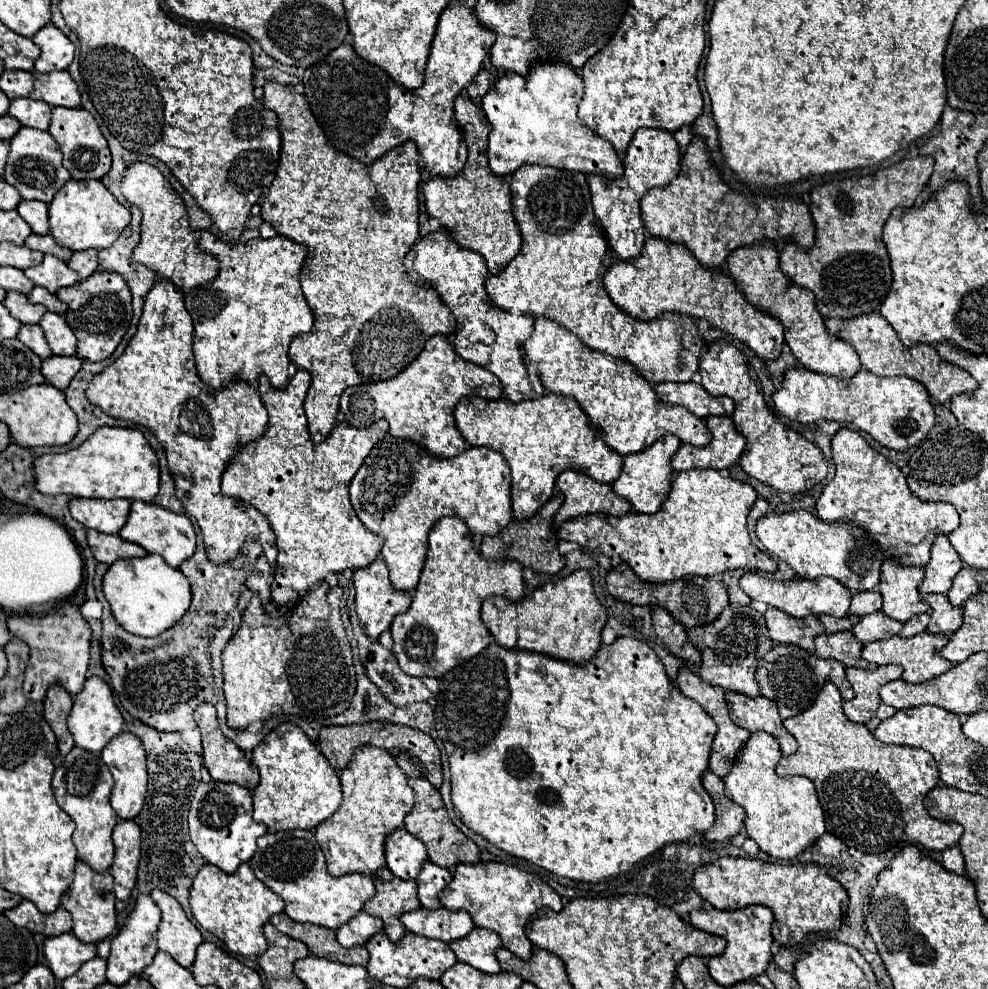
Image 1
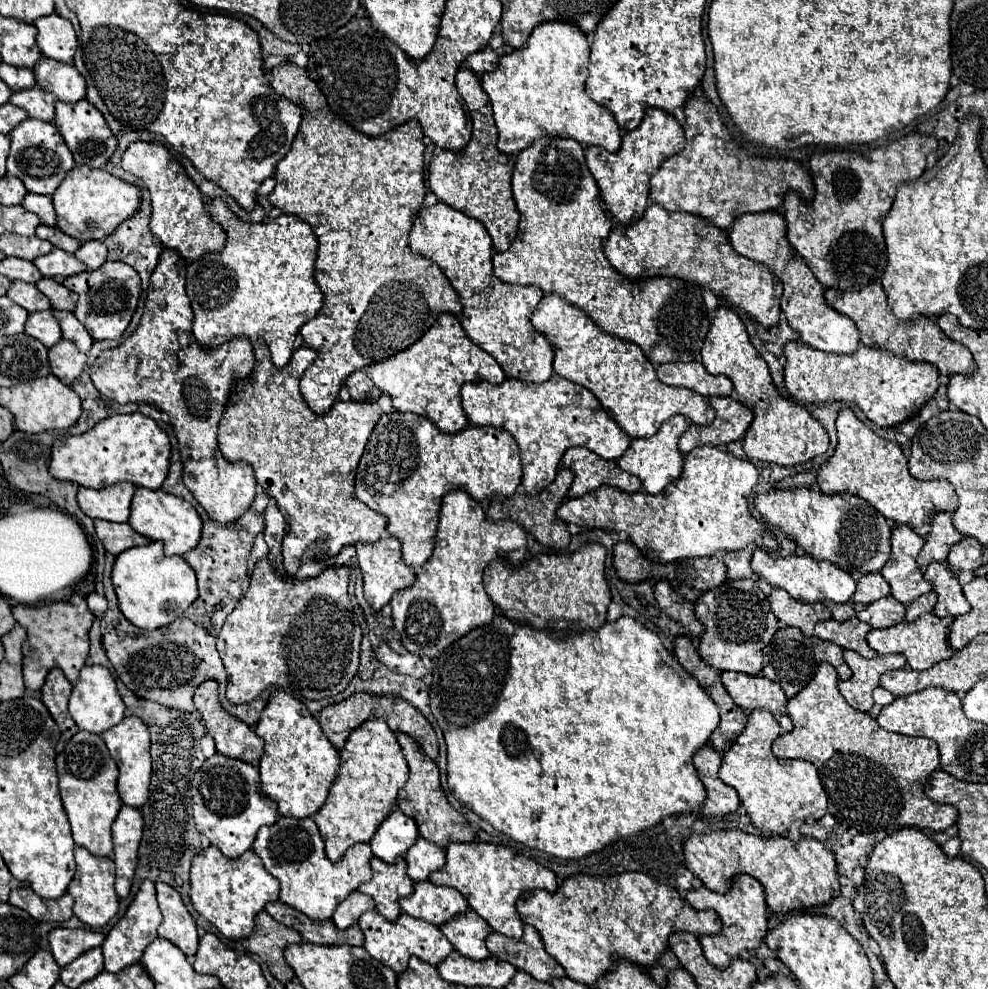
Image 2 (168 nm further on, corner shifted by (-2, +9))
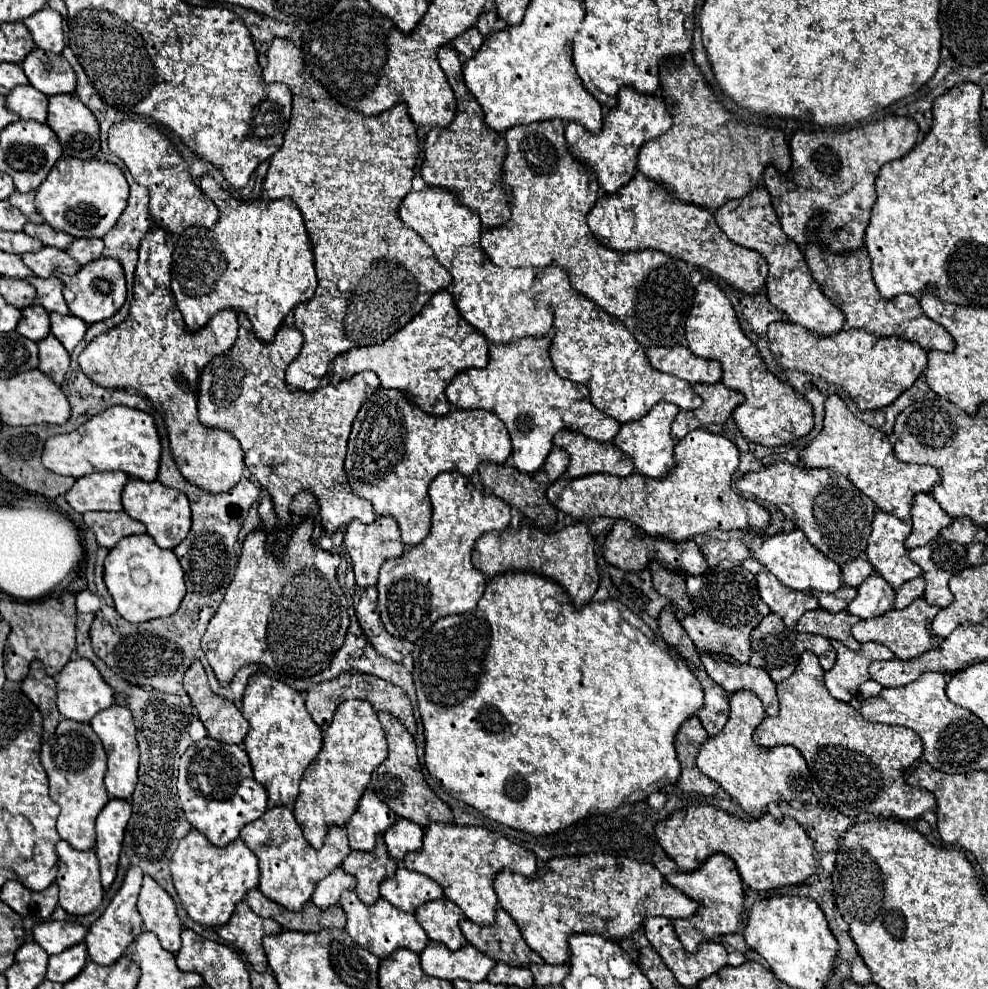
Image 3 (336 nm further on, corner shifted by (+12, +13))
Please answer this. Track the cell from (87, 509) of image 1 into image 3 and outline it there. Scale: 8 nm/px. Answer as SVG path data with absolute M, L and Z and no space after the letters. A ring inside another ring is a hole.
M120 471L110 473L92 473L80 477L72 489L66 493L66 501L78 513L86 511L120 511L122 509L122 489L128 481L128 475Z

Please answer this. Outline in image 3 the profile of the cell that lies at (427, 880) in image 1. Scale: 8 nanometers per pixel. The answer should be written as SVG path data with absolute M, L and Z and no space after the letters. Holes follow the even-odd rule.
M398 819L398 823L394 823L392 829L384 833L388 853L396 861L402 861L404 855L412 851L420 851L422 837L424 837L424 831L416 823L408 823L404 819Z

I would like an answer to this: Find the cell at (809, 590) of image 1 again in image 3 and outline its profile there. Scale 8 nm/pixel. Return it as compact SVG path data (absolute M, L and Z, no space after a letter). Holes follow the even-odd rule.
M794 529L790 533L778 533L772 536L763 534L763 536L746 535L744 543L750 549L752 557L760 561L772 575L776 575L782 585L796 591L824 591L824 593L834 593L842 587L840 567L828 557L824 557L818 549L814 549L800 529Z

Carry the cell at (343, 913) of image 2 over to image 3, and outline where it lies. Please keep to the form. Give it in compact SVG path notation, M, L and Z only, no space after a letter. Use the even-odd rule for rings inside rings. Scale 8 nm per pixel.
M338 867L336 871L332 871L332 875L324 877L318 883L318 887L316 887L314 895L312 895L312 901L314 901L314 905L318 909L326 911L328 907L338 905L340 895L344 891L354 891L354 887L356 887L356 879L352 879L352 875L344 873L344 869Z

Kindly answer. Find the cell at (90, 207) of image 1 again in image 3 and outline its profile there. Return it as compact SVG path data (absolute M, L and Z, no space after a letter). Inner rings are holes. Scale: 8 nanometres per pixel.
M62 157L48 173L48 179L36 191L36 209L56 231L64 231L72 237L104 237L126 209L130 197L130 185L112 163L98 159L82 161L74 157Z

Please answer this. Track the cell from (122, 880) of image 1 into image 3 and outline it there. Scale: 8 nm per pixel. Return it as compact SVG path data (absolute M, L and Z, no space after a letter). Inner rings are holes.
M110 799L96 819L96 837L98 837L96 855L100 861L100 877L104 889L110 889L116 877L124 829L130 815L132 815L132 807L128 801Z

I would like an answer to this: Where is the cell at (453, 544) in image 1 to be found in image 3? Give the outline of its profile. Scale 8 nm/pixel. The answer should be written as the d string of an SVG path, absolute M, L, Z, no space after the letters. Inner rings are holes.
M440 473L430 483L432 527L428 537L400 559L388 559L378 579L378 609L390 635L416 643L438 619L474 611L486 588L486 578L472 567L472 549L484 533L510 527L510 507L492 493L484 493L458 473Z

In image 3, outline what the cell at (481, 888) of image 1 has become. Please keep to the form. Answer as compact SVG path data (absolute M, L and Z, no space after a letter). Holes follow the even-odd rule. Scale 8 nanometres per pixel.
M430 823L430 827L424 831L422 851L406 855L402 863L410 871L432 877L444 889L444 895L462 909L466 919L480 925L494 923L498 907L494 879L502 869L520 873L524 877L534 877L538 871L534 853L510 843L502 835L480 827L460 827L444 823Z

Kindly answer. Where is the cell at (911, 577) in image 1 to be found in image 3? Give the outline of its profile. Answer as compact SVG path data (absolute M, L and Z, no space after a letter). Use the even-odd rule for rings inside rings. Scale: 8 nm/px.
M878 511L872 523L872 535L866 549L866 557L886 583L894 589L902 587L906 581L916 579L922 571L912 563L904 549L904 539L910 533L910 525L894 515Z

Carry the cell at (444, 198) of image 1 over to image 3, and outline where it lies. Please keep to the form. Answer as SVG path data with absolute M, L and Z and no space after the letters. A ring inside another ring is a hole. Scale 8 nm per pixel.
M444 45L438 51L438 63L450 87L454 89L458 111L456 119L448 129L432 129L428 133L424 141L424 163L420 167L420 175L426 185L454 193L464 207L478 213L484 229L500 227L510 219L508 199L500 183L500 167L506 157L504 135L496 135L494 131L488 131L488 127L484 127L482 107L476 97L468 91L462 79L462 61L450 45Z

